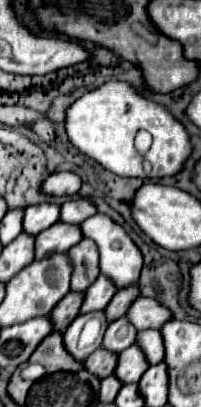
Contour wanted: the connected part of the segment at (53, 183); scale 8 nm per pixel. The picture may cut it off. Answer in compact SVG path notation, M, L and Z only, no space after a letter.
M52 173L40 185L40 191L50 197L74 195L78 193L78 189L80 189L80 177L74 173Z

